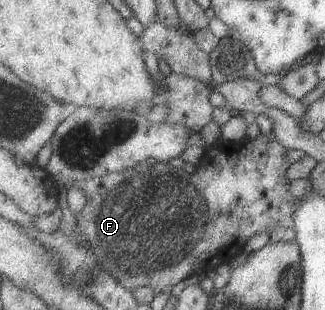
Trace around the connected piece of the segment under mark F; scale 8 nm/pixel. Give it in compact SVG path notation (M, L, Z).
M273 131L269 139L261 135L255 140L247 138L240 143L216 141L205 151L193 175L168 162L158 162L156 165L142 162L123 172L71 183L69 186L82 188L88 194L87 208L77 216L77 225L99 262L125 288L135 292L141 287L150 286L158 294L171 291L171 287L174 288L187 277L197 274L205 276L225 263L230 264L244 251L253 235L272 232L281 226L295 228L302 199L289 191L291 180L287 179L287 171L291 163L287 161L287 151L286 145L280 143Z

